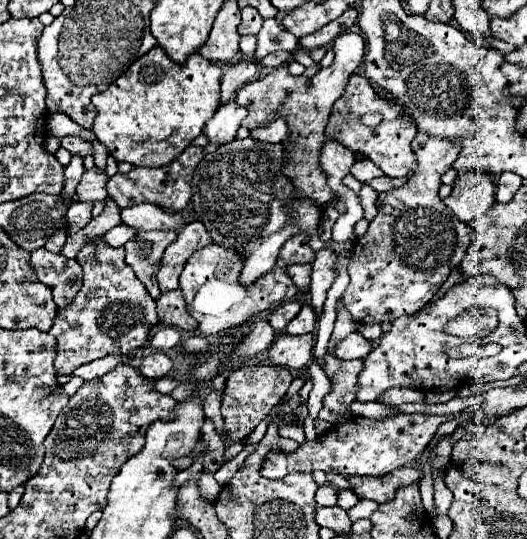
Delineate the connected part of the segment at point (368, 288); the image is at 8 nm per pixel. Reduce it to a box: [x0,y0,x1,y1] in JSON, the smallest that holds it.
[342,134,472,324]

